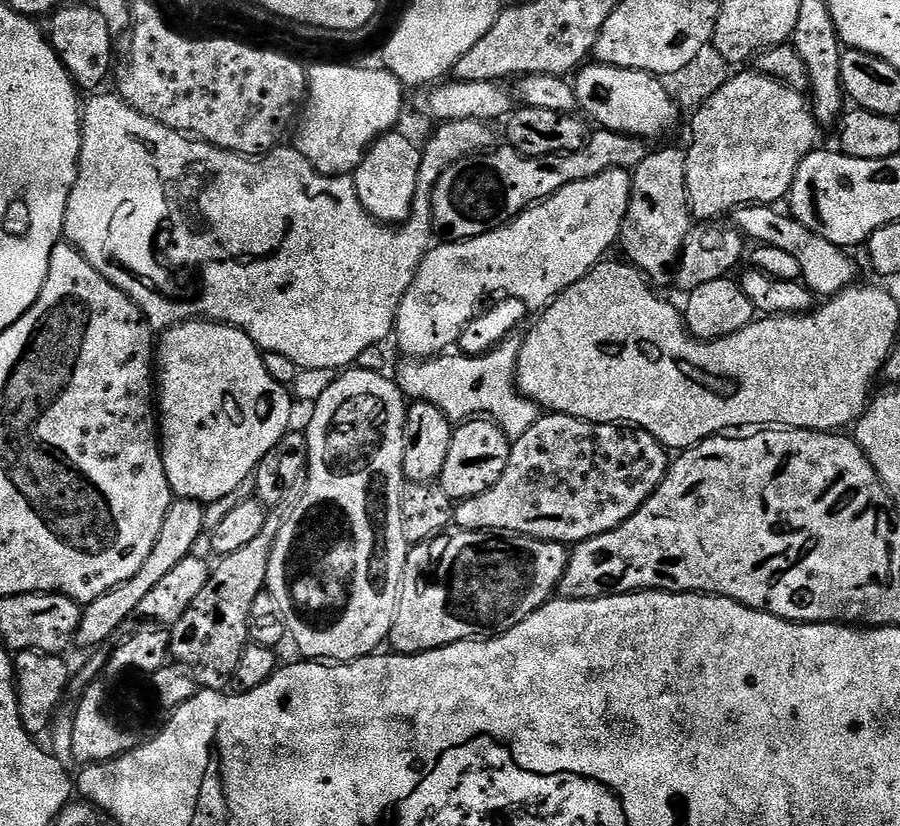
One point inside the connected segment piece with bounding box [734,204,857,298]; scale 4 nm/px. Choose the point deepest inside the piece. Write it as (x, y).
(826, 269)

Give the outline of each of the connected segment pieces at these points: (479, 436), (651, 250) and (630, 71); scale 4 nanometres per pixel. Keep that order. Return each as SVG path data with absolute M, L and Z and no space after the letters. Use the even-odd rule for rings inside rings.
M473 418L465 420L453 431L450 442L450 454L446 454L446 466L442 466L442 474L438 481L442 490L450 494L453 502L469 500L478 494L486 494L498 478L502 478L502 470L510 462L513 441L500 429L500 425L491 418Z
M683 147L660 148L657 152L655 149L649 151L648 157L634 169L632 177L632 193L618 244L629 256L625 257L657 285L666 283L668 279L671 281L677 275L684 243L694 227L686 190L687 161Z
M599 62L581 67L574 76L576 100L582 112L584 108L585 117L593 116L601 129L638 136L649 142L674 131L682 115L677 97L673 93L671 96L664 84L667 83L661 77L640 68L611 68Z

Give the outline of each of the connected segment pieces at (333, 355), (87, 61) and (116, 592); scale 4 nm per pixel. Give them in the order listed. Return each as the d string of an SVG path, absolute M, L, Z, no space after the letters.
M92 94L87 97L86 103L82 108L82 135L80 138L80 165L78 166L78 178L76 185L72 187L72 193L68 199L66 206L66 214L64 215L64 234L63 239L69 244L73 244L78 251L92 263L94 268L98 270L111 284L122 289L137 306L139 306L149 321L165 320L165 325L171 326L181 324L183 320L194 320L197 318L208 317L217 322L227 322L235 324L241 328L243 332L251 336L256 347L261 353L273 352L274 354L286 354L290 358L290 362L294 362L297 369L313 368L316 372L328 372L331 368L335 370L344 370L349 366L356 364L358 354L362 354L362 350L366 350L366 346L374 346L375 344L384 344L385 341L393 335L396 327L396 315L400 309L402 298L406 294L406 290L410 290L410 282L414 282L414 274L418 274L418 266L422 262L422 258L428 253L429 248L433 247L434 225L432 222L432 197L427 191L421 190L416 194L416 201L412 204L412 214L407 220L403 221L399 226L389 226L387 223L378 221L371 216L362 206L362 202L358 198L358 190L356 189L356 181L351 175L347 176L327 176L322 174L315 168L310 161L301 152L296 151L295 147L277 146L271 152L263 156L242 156L239 152L227 152L225 148L215 148L213 144L206 144L199 138L189 138L183 132L177 132L174 128L167 128L158 122L154 122L146 114L142 114L137 108L132 107L119 94L112 96L96 96L100 94Z
M68 2L63 8L57 8L55 12L51 13L50 20L52 20L52 32L50 28L52 46L68 68L72 79L81 89L99 89L96 87L107 76L109 79L114 72L114 60L112 64L114 37L104 15L91 3L72 4L72 2Z
M177 499L170 506L166 514L166 522L162 522L162 534L158 534L158 542L154 542L154 550L150 550L150 558L142 562L142 570L138 570L134 578L122 582L114 590L83 605L80 625L76 631L77 645L92 648L88 650L99 649L96 648L99 644L106 643L128 619L131 621L135 617L138 605L146 599L146 594L150 594L150 590L154 590L154 586L158 586L158 582L162 582L162 578L166 578L166 574L170 574L170 570L174 570L174 566L178 566L182 558L193 555L195 548L192 547L199 542L200 535L205 535L206 532L204 510L205 505L196 500Z

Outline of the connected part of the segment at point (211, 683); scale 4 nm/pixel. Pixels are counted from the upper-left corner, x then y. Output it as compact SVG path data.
M276 510L269 511L266 526L262 526L262 534L253 538L242 550L234 550L234 554L223 557L220 565L211 569L206 586L202 586L202 594L194 598L190 610L178 618L176 624L171 625L172 651L171 659L177 664L184 665L192 677L196 679L197 685L204 690L224 690L233 683L238 662L242 662L242 654L250 643L248 627L250 626L250 610L254 606L254 598L258 598L260 592L265 591L268 582L268 567L270 566L270 554L276 544L280 528L285 522L283 515Z

